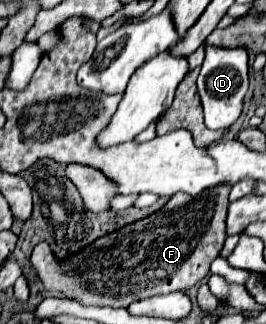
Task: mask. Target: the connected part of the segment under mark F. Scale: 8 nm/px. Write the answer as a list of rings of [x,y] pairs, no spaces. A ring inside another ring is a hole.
[[[214,186],[202,194],[190,196],[178,192],[172,200],[156,214],[138,220],[136,224],[124,226],[118,232],[98,238],[92,246],[84,248],[80,254],[72,256],[68,262],[58,264],[46,242],[38,244],[32,252],[32,266],[38,272],[42,284],[48,290],[58,290],[66,296],[76,298],[86,306],[110,306],[110,308],[128,308],[136,300],[144,300],[158,294],[170,294],[174,290],[186,290],[206,280],[210,274],[212,260],[220,254],[226,240],[226,212],[228,212],[228,194],[232,186]]]

